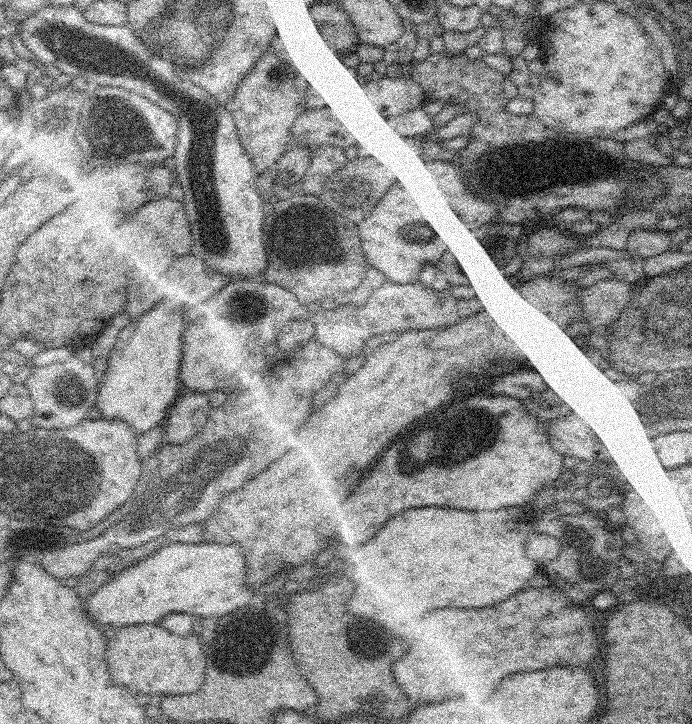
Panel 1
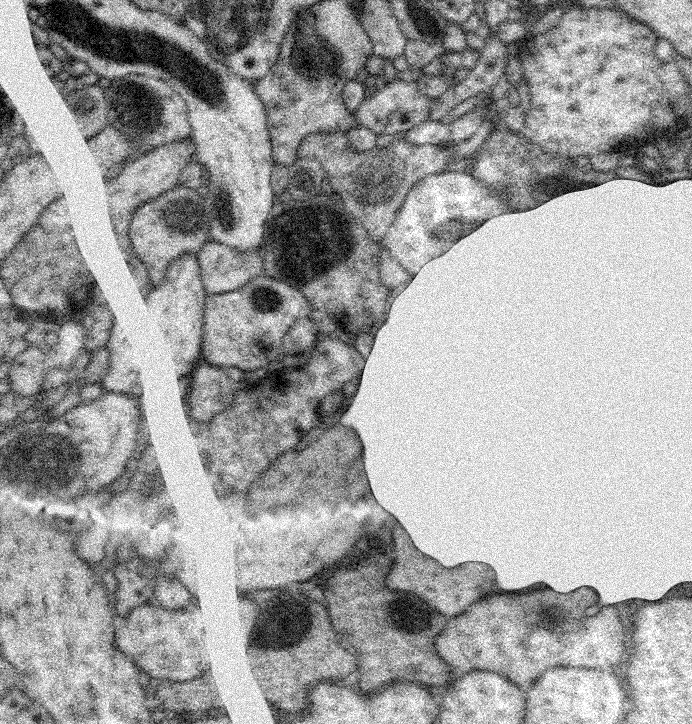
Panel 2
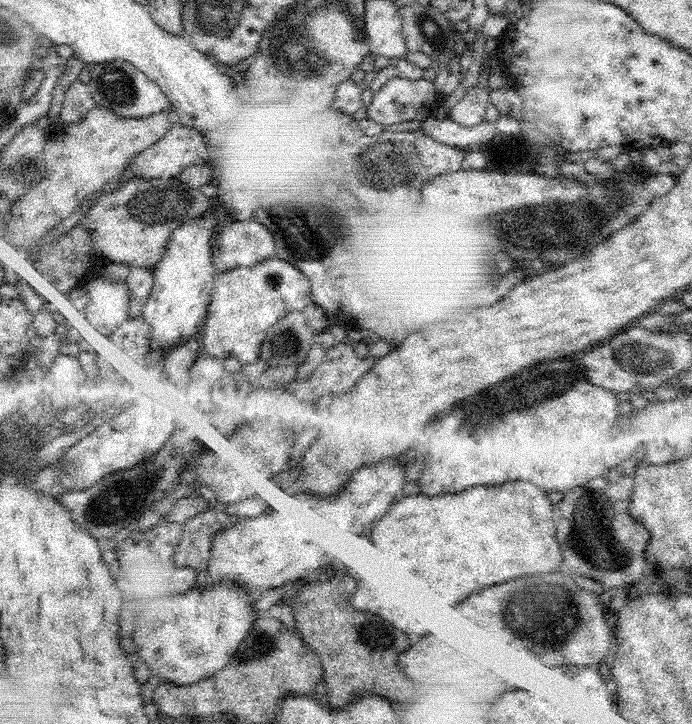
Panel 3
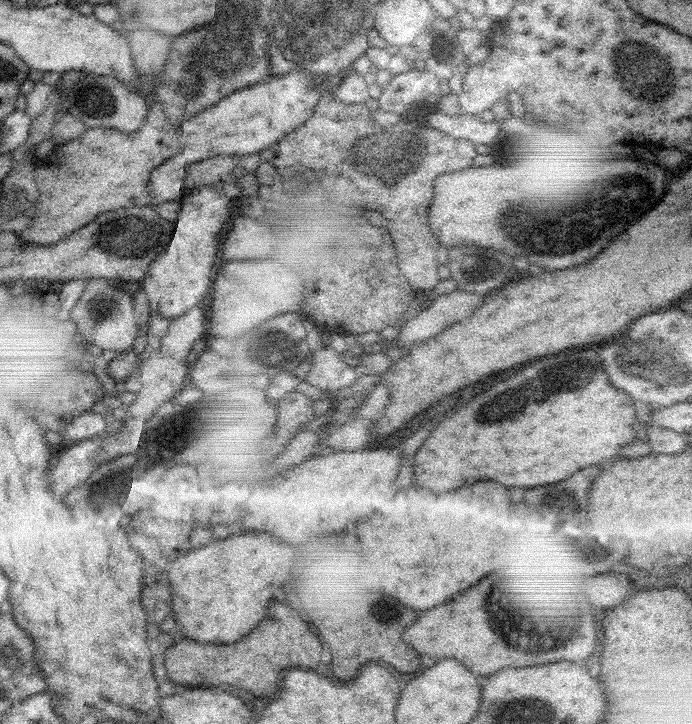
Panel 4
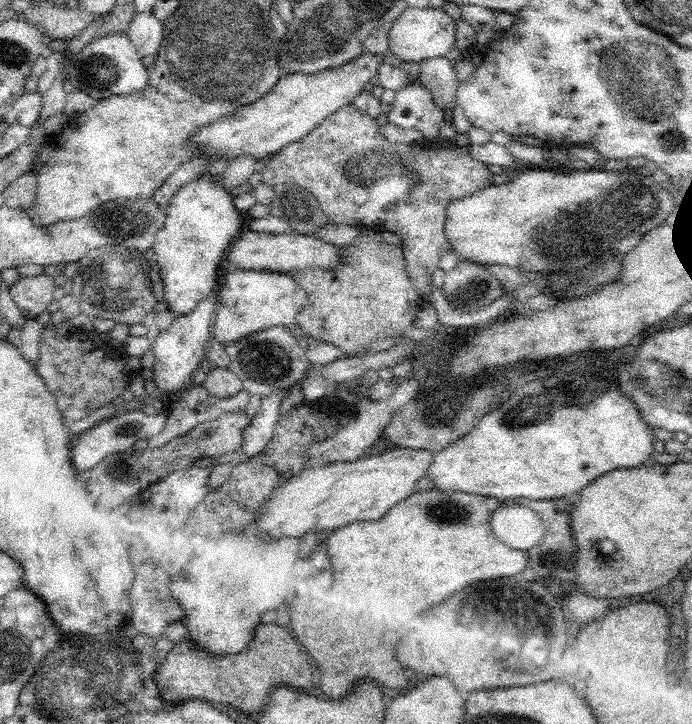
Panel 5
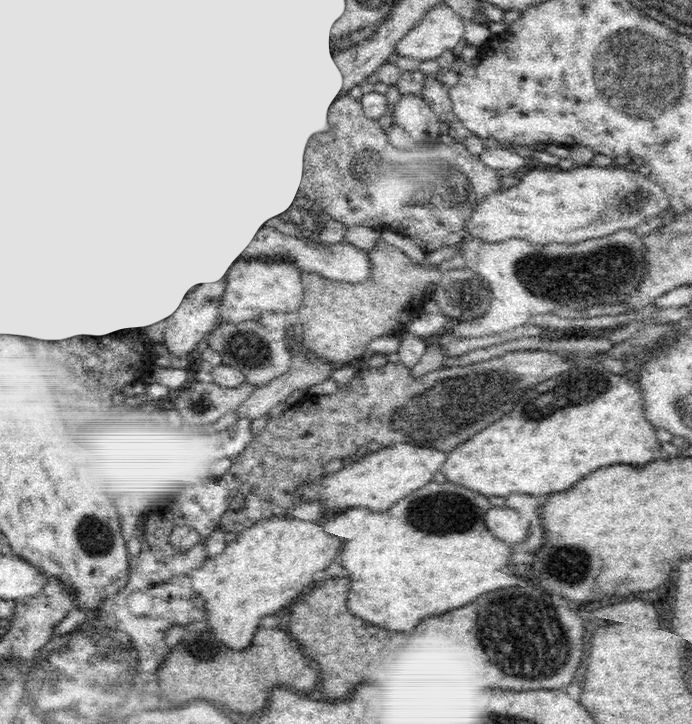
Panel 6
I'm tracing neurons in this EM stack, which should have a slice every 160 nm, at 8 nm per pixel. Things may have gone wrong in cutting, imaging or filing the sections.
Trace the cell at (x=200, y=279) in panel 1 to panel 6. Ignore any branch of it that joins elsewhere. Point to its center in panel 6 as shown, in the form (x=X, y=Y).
(x=346, y=264)

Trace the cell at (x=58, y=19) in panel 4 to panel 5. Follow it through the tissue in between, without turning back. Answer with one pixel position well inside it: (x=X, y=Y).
(x=53, y=22)

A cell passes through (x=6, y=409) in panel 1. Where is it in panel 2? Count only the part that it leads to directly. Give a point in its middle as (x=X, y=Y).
(x=27, y=375)

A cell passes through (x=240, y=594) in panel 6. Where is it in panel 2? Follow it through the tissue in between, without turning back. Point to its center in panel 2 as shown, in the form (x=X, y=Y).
(x=167, y=643)

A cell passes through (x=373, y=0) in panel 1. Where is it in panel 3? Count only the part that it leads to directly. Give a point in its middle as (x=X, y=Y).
(x=384, y=26)

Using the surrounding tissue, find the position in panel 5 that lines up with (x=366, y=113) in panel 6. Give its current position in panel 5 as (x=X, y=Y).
(x=372, y=115)

